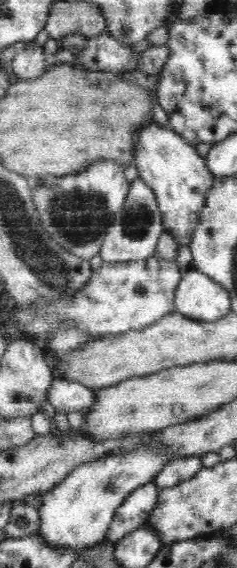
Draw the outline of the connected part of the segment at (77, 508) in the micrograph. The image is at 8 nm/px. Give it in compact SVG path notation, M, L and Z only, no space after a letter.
M125 456L125 460L101 460L101 464L84 464L83 467L77 468L69 475L69 480L65 480L65 484L56 484L51 491L42 496L45 506L39 507L41 526L38 538L52 550L60 552L81 552L95 543L103 542L117 508L136 488L154 481L158 474L157 468L161 468L161 456Z

